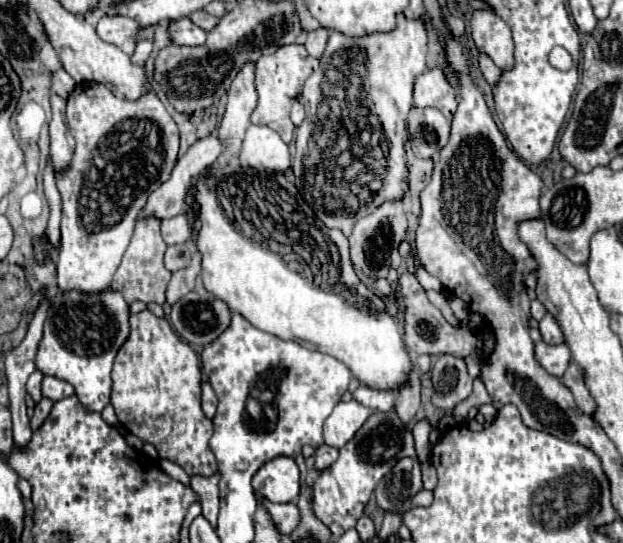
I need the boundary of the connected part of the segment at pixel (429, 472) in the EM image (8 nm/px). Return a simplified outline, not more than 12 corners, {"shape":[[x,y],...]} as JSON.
{"shape":[[430,462],[421,465],[423,489],[434,490],[438,482]]}

